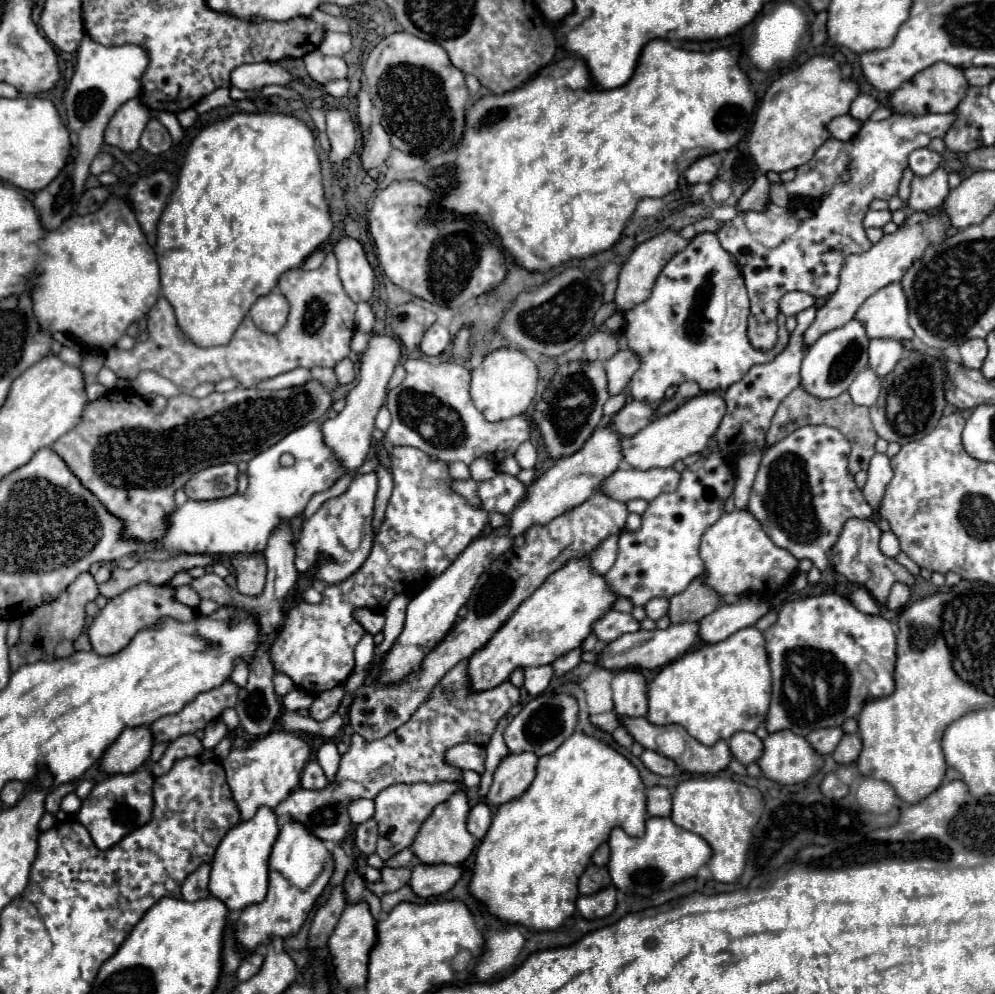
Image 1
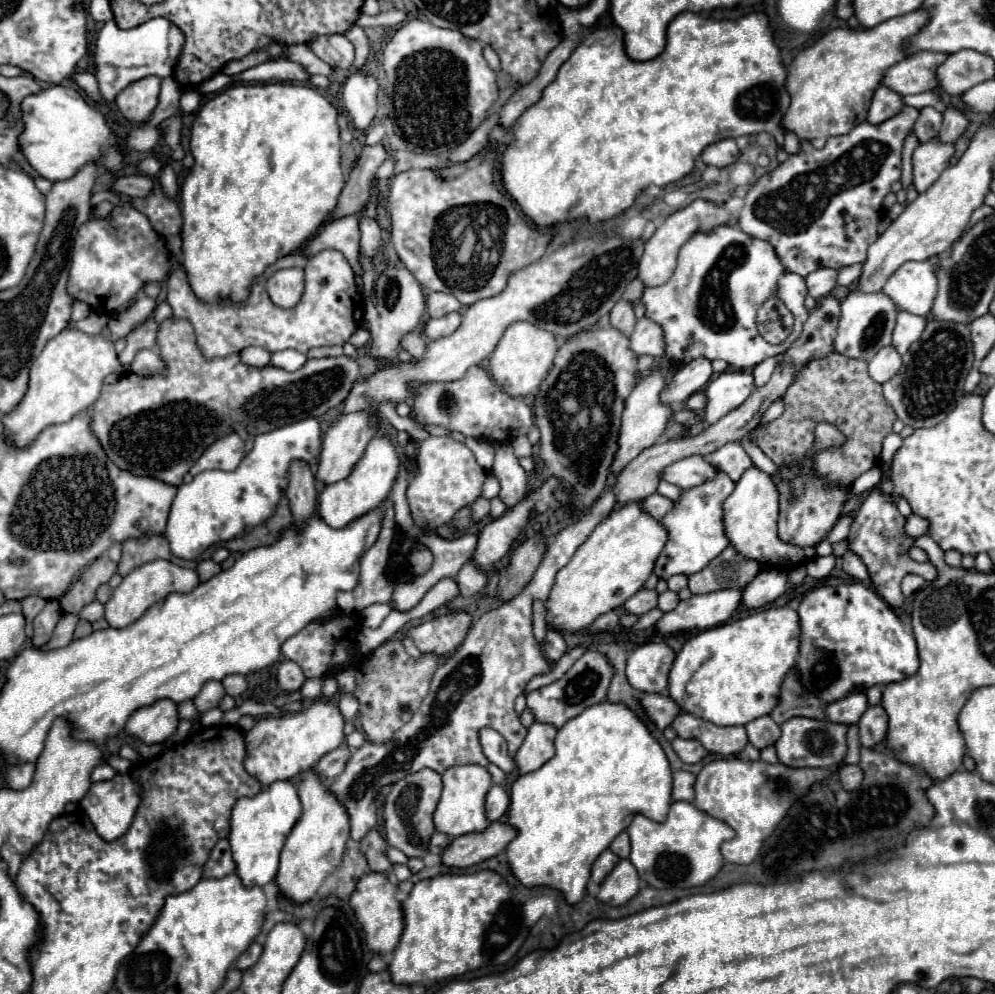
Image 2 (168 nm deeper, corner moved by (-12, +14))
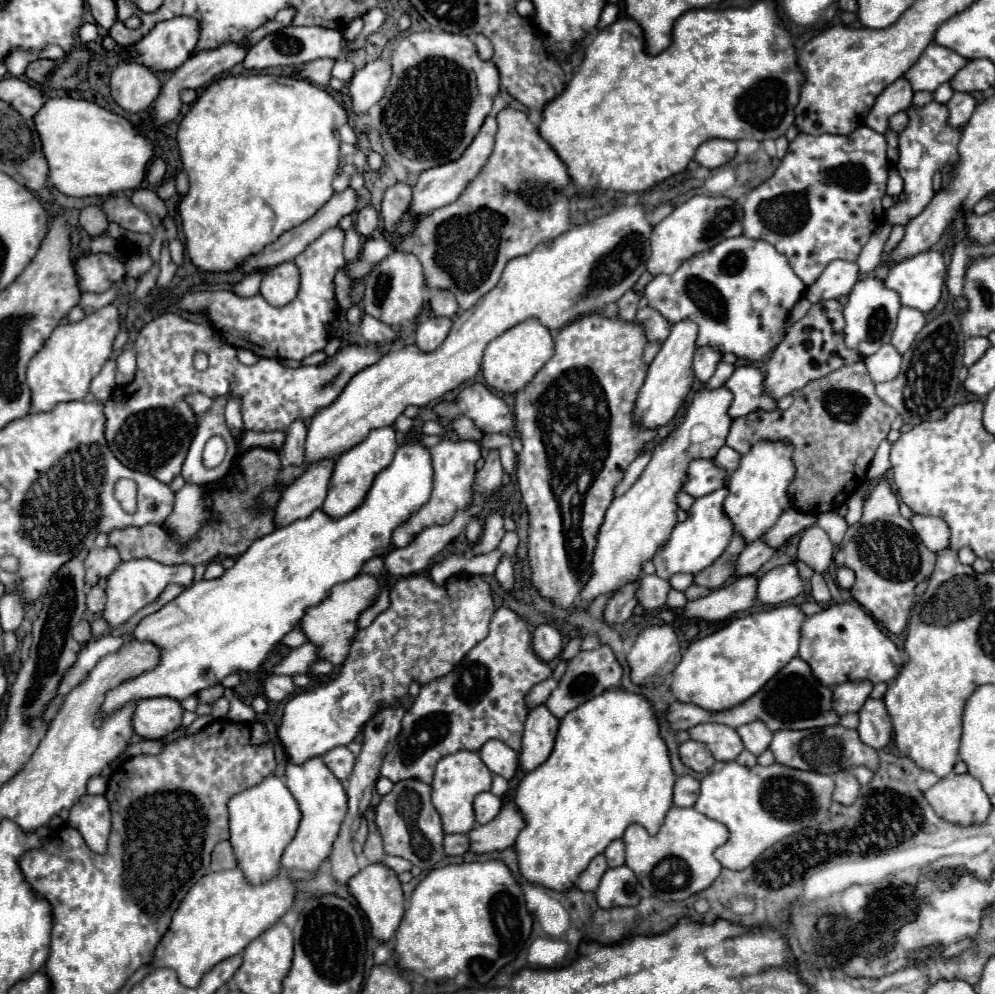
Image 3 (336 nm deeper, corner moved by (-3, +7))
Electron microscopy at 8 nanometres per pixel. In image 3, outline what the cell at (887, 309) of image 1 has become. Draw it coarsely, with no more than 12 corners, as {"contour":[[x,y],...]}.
{"contour":[[925,250],[885,278],[901,304],[929,312],[945,284],[945,262]]}

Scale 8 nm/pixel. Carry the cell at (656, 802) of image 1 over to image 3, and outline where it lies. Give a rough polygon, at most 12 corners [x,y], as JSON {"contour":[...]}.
{"contour":[[679,776],[673,804],[689,808],[697,802],[699,780]]}

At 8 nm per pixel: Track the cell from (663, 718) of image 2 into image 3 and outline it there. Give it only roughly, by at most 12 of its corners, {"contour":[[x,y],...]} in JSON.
{"contour":[[799,656],[749,700],[711,712],[673,702],[671,728],[703,722],[777,730],[839,722],[833,688]]}

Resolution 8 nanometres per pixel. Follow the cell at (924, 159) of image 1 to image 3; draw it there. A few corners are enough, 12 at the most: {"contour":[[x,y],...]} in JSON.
{"contour":[[955,92],[947,102],[949,124],[965,126],[977,100]]}

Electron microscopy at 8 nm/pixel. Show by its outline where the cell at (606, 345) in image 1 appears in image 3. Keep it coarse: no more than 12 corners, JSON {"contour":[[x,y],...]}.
{"contour":[[627,290],[619,298],[621,320],[633,320],[637,312],[639,292]]}

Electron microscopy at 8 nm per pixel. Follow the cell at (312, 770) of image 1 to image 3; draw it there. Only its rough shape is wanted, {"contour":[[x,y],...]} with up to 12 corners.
{"contour":[[347,746],[323,756],[341,782],[349,778],[357,756]]}

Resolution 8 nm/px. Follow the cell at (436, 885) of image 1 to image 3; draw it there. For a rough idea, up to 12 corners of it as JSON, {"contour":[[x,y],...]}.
{"contour":[[505,798],[495,820],[469,832],[471,852],[511,848],[523,814]]}

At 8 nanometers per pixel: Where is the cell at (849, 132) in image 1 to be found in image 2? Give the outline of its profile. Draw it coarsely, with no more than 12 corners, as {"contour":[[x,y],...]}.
{"contour":[[878,87],[866,121],[886,121],[902,109],[898,93]]}

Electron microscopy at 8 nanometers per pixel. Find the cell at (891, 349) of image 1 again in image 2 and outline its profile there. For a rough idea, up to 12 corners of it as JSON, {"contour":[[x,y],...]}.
{"contour":[[898,313],[892,347],[900,355],[920,339],[924,317]]}

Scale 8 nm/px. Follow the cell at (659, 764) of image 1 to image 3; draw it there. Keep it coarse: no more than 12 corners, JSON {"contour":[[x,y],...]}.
{"contour":[[695,740],[679,746],[681,760],[695,772],[715,766],[709,748]]}

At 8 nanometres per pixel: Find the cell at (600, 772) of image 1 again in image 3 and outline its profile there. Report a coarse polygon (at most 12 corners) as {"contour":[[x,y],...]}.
{"contour":[[643,694],[565,714],[513,800],[523,878],[551,890],[629,824],[675,778]]}

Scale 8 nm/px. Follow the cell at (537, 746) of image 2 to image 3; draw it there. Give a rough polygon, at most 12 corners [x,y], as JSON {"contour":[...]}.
{"contour":[[545,704],[525,720],[521,768],[535,770],[549,758],[559,718]]}

